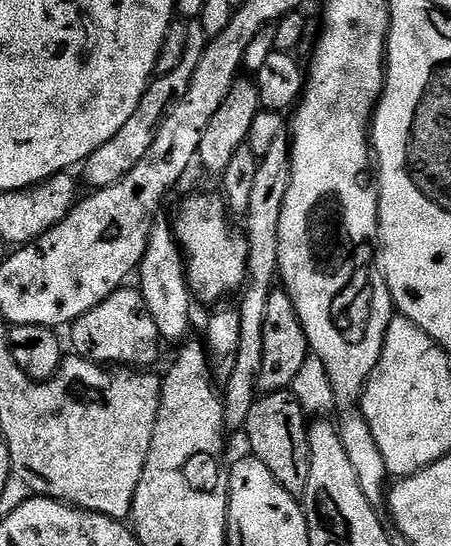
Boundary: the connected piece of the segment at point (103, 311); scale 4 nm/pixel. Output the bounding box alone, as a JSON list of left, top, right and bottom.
[69,287,160,367]

